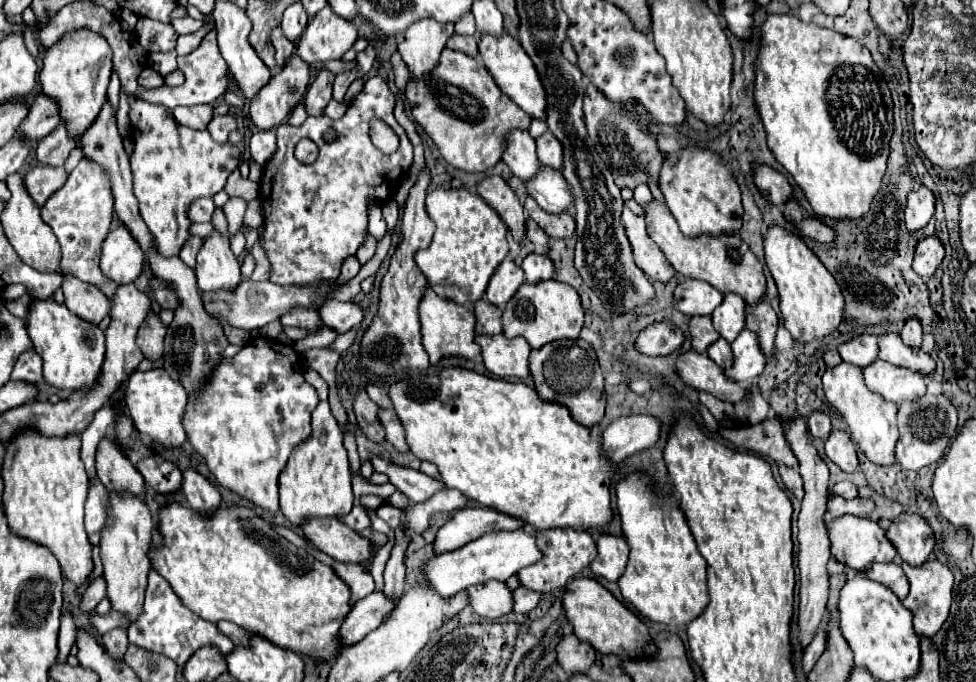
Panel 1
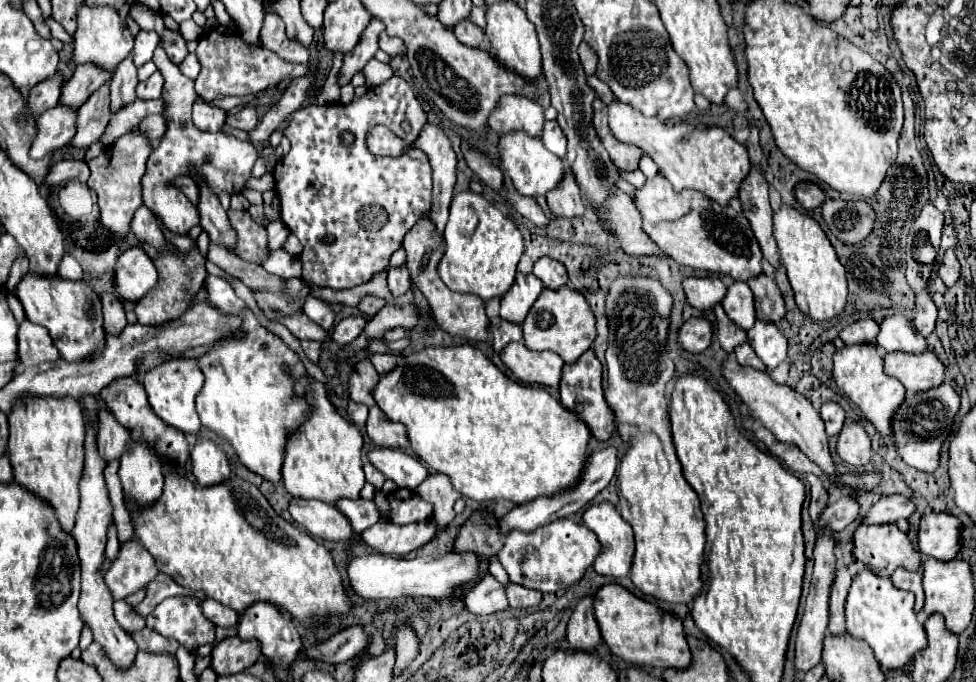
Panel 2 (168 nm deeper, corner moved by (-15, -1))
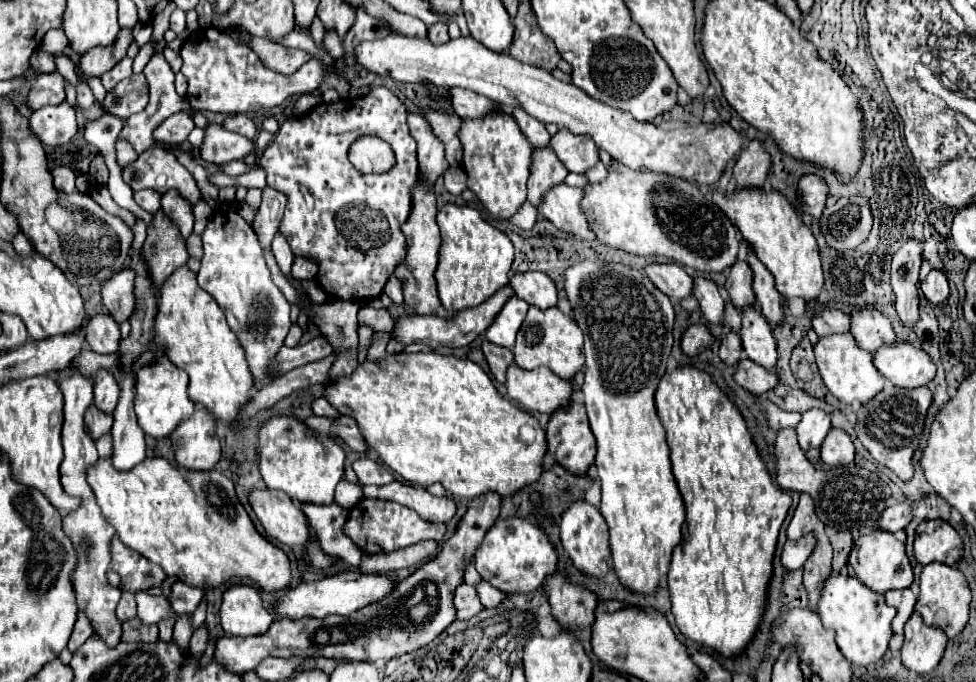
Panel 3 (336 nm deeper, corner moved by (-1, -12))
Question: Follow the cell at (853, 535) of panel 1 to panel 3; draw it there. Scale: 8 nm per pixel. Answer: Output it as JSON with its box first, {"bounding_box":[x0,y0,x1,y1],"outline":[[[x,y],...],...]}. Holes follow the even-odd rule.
{"bounding_box":[848,530,914,592],"outline":[[[874,530],[870,534],[864,534],[854,550],[852,550],[852,556],[848,560],[852,564],[852,568],[856,570],[856,576],[858,580],[862,580],[870,590],[874,592],[888,592],[888,590],[894,590],[894,588],[906,588],[912,584],[914,580],[914,572],[912,572],[912,564],[906,556],[906,546],[904,542],[896,540],[894,534],[890,532],[884,532],[884,530]]]}

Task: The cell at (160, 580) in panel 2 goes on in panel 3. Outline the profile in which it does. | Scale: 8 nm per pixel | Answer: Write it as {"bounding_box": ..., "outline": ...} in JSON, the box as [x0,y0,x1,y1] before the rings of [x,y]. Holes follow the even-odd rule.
{"bounding_box":[172,582,202,614],"outline":[[[176,582],[172,586],[172,606],[176,614],[192,614],[202,600],[202,590],[188,586],[186,582]]]}

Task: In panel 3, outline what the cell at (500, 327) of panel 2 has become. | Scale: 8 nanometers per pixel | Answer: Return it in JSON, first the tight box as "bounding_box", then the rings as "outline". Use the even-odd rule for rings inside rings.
{"bounding_box":[482,342,514,384],"outline":[[[484,342],[482,350],[484,350],[484,356],[488,360],[488,366],[490,366],[494,378],[500,384],[504,384],[506,382],[506,370],[514,364],[512,352],[508,348],[494,348],[494,344],[490,344],[490,342]]]}

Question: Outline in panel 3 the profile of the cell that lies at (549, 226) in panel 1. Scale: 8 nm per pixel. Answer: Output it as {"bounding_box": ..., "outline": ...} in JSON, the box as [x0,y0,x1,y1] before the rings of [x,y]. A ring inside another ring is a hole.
{"bounding_box":[528,148,568,206],"outline":[[[532,148],[532,164],[530,164],[530,178],[528,178],[528,200],[538,206],[538,200],[554,186],[564,182],[568,170],[558,160],[556,152],[546,148]]]}

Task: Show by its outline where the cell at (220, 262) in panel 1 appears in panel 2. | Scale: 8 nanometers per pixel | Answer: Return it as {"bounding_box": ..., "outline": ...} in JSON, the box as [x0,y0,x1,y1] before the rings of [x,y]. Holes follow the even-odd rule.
{"bounding_box":[198,183,236,253],"outline":[[[198,183],[198,185],[200,185],[200,193],[204,193],[204,197],[200,197],[200,205],[198,205],[202,229],[208,233],[210,243],[216,243],[216,245],[224,247],[226,251],[234,253],[236,231],[230,225],[226,211],[222,209],[218,197],[204,183]]]}

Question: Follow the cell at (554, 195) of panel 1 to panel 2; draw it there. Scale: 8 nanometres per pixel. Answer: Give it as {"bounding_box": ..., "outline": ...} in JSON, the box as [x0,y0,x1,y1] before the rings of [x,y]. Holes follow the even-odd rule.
{"bounding_box":[500,133,566,197],"outline":[[[506,133],[504,137],[500,137],[500,157],[502,157],[502,165],[504,165],[508,179],[514,183],[514,187],[522,195],[528,195],[528,197],[546,195],[548,191],[556,189],[558,183],[566,175],[564,161],[560,157],[552,155],[542,145],[540,139],[532,139],[526,133]]]}

